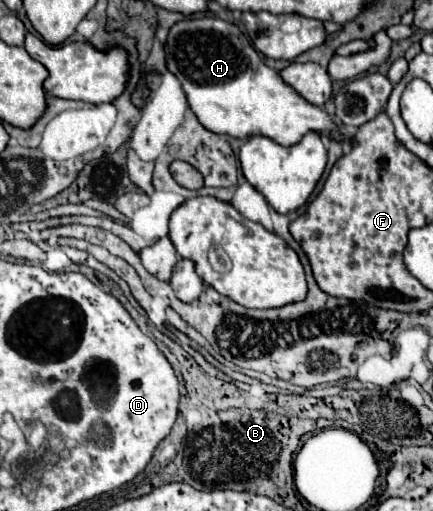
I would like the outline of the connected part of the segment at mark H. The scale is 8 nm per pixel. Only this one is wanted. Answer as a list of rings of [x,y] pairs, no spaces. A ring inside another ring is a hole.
[[[212,17],[184,19],[170,29],[168,47],[168,69],[180,79],[188,105],[198,121],[212,133],[240,139],[262,135],[286,147],[300,143],[300,139],[310,131],[340,143],[348,139],[326,107],[308,103],[296,89],[288,87],[274,69],[262,63],[236,25]],[[216,29],[220,29],[218,37]]]

